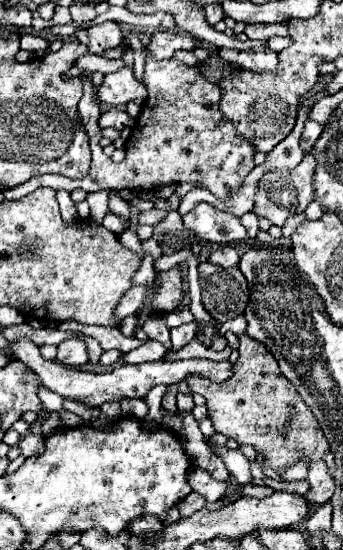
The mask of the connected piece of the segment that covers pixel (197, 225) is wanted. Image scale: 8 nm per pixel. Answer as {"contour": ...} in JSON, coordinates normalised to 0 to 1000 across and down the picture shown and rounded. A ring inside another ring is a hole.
{"contour":[[[571,371],[542,393],[531,393],[542,415],[554,415],[577,433],[630,440],[630,444],[676,444],[717,436],[717,415],[706,411],[700,396],[630,382],[612,371]]]}

